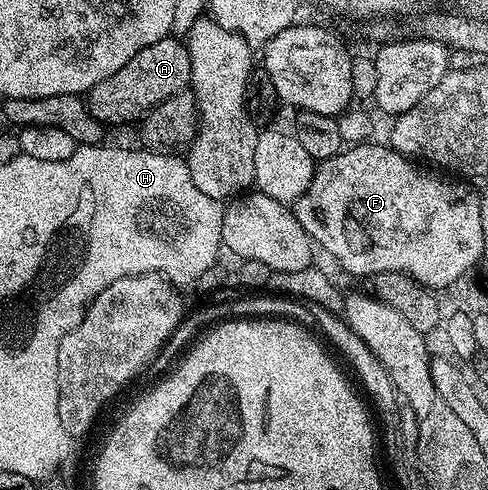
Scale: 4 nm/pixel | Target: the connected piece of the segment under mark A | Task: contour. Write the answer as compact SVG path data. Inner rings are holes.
M172 35L145 47L145 51L137 51L137 55L133 55L133 59L129 59L129 63L125 63L125 67L121 67L121 71L113 71L113 75L109 75L109 79L101 79L101 83L97 83L90 89L85 94L85 100L91 113L102 121L104 126L127 125L130 121L135 123L146 117L149 110L165 103L165 99L184 92L190 83L189 51L180 38Z

